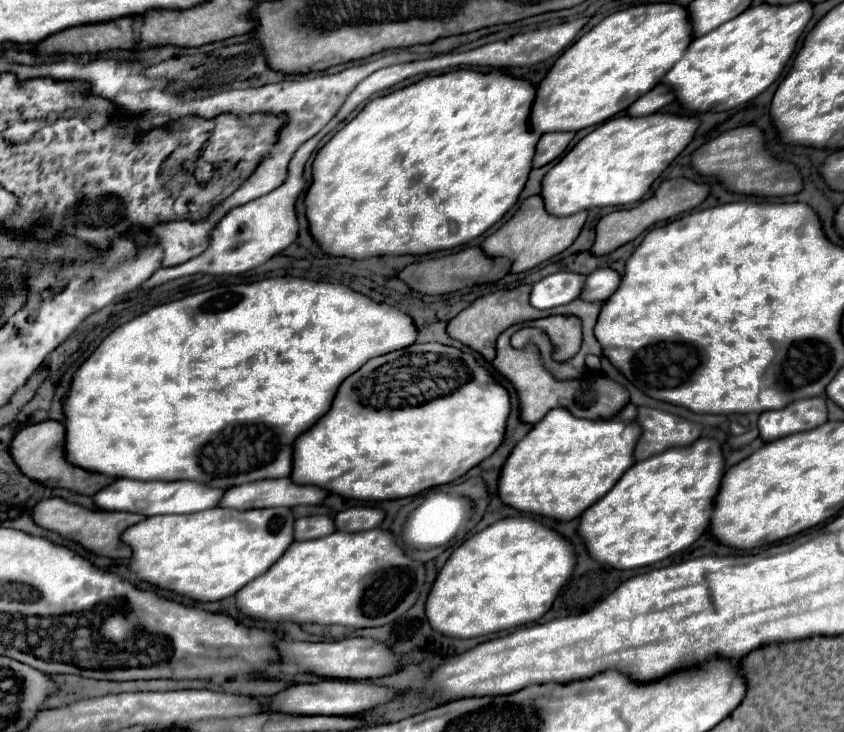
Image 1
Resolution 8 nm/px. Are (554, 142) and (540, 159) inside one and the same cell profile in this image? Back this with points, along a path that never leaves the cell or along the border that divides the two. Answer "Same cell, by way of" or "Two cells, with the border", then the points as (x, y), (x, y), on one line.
Same cell, by way of (545, 158)

